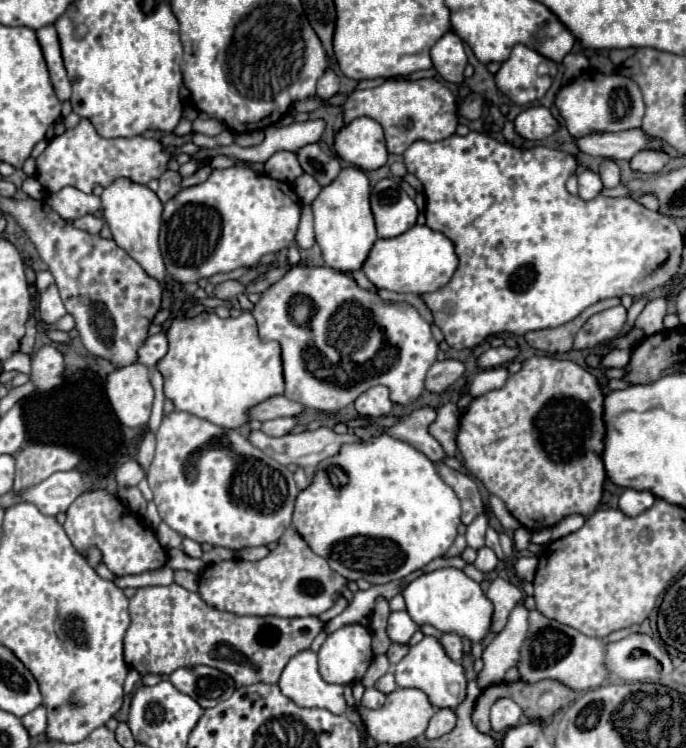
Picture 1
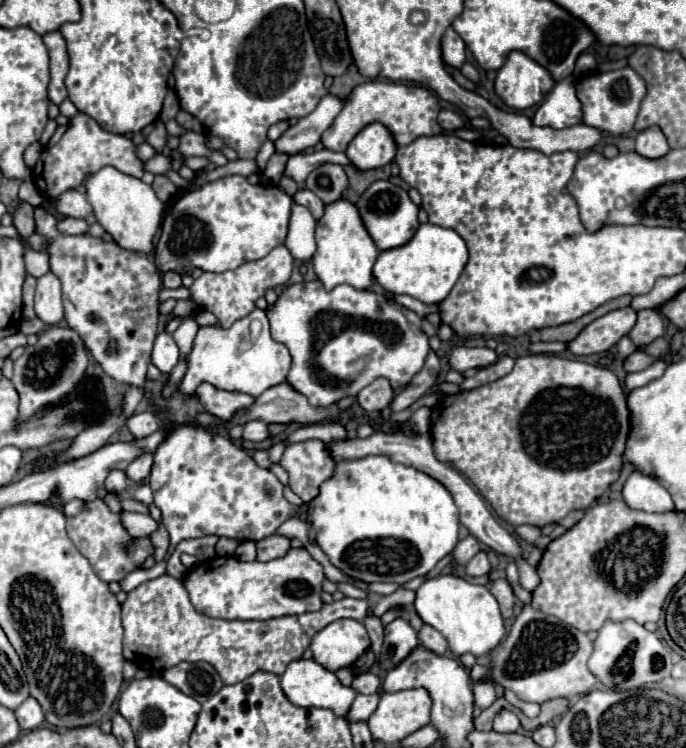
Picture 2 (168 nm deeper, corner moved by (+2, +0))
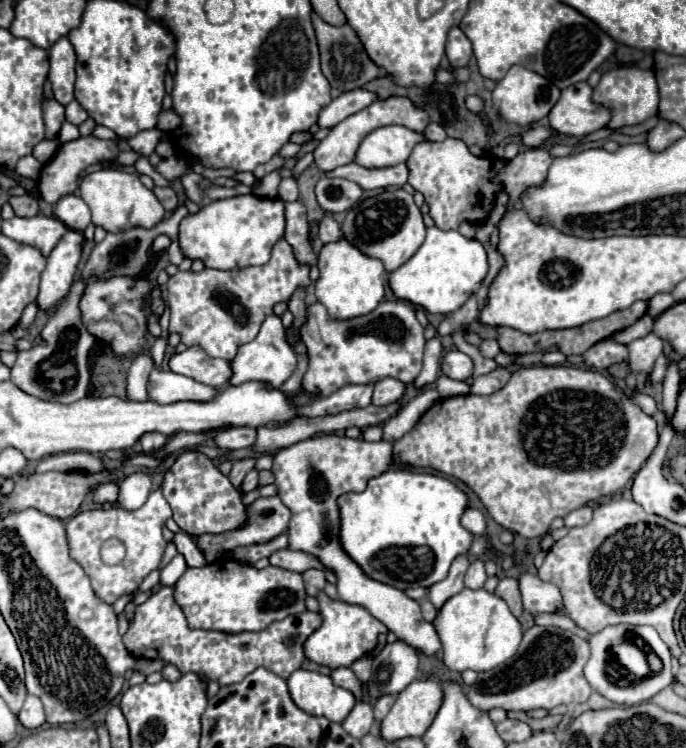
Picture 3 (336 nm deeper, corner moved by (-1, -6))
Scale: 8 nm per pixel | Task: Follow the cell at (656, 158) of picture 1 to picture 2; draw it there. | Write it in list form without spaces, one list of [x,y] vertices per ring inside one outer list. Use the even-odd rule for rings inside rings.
[[[649,128],[639,132],[635,144],[637,144],[637,154],[645,158],[663,158],[665,154],[669,154],[667,140],[659,128]]]

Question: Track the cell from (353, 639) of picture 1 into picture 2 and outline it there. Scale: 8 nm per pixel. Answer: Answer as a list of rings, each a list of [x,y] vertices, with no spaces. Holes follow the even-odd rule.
[[[343,618],[325,626],[311,640],[313,660],[331,672],[349,668],[369,648],[369,636],[361,622]]]

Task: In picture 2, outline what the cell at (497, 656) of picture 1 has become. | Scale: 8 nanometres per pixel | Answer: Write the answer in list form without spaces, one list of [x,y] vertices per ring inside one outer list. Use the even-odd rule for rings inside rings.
[[[477,680],[473,682],[473,698],[475,698],[475,704],[483,710],[483,708],[489,708],[493,704],[493,700],[497,698],[495,694],[495,688],[491,682],[487,680]]]

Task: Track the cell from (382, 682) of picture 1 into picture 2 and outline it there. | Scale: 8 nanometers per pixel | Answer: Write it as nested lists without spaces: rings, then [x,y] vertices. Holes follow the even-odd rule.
[[[363,672],[363,674],[355,676],[353,688],[359,694],[377,694],[379,688],[381,688],[381,680],[375,674],[371,674],[371,672]]]

